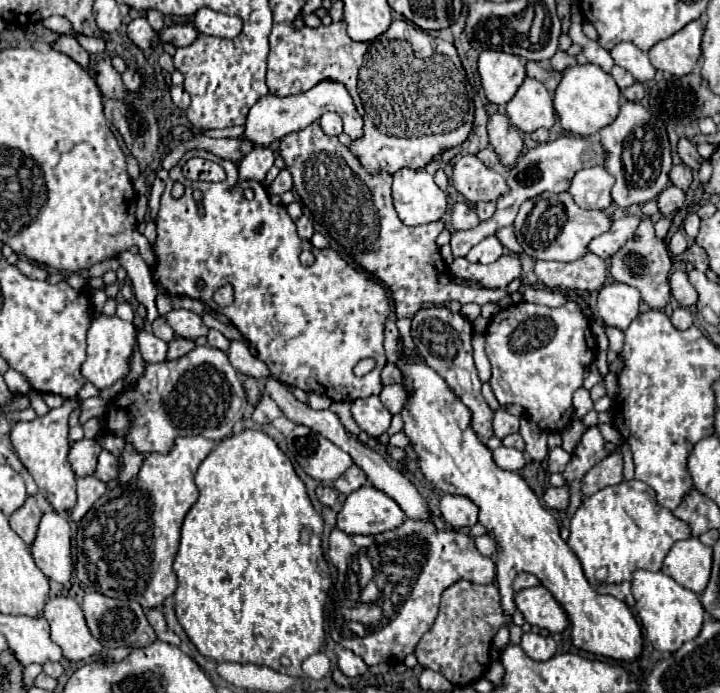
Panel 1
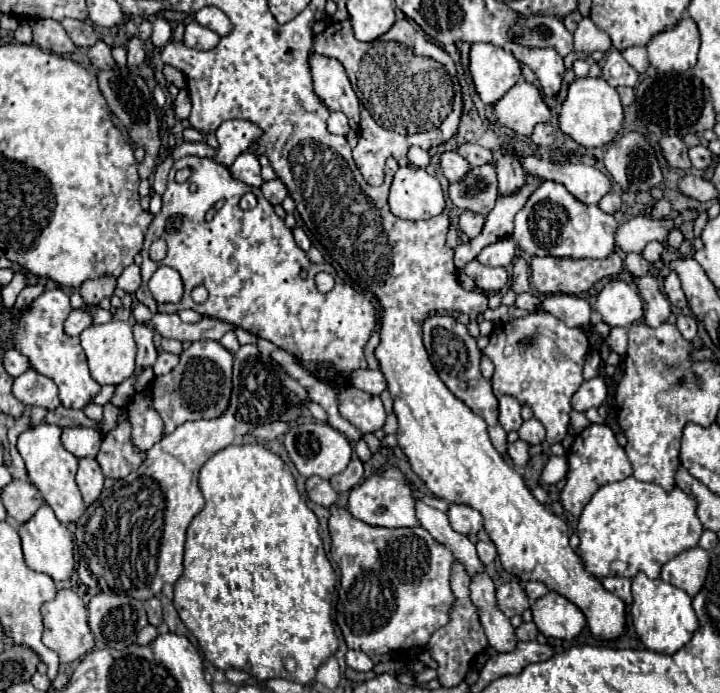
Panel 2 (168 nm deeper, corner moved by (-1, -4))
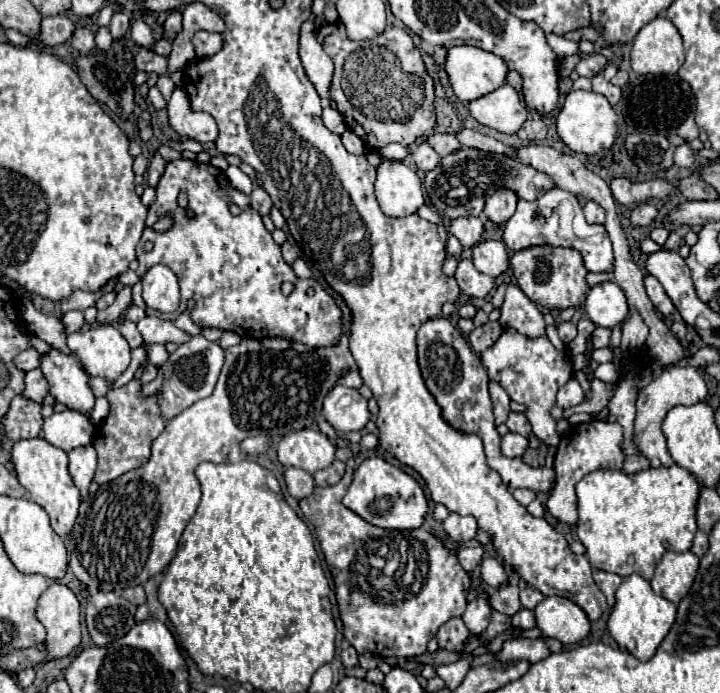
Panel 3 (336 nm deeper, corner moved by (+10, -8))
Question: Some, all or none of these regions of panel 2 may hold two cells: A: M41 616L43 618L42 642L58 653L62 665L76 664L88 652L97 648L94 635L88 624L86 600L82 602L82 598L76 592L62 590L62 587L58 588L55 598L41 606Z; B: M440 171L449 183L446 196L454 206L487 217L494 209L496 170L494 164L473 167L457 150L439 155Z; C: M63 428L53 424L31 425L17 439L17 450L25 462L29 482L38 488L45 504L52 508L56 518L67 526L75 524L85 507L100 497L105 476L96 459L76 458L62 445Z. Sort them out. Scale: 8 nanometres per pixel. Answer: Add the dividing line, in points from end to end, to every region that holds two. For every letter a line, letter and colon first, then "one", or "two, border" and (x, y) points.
A: one
B: two, border (473, 167), (463, 180), (449, 184)
C: two, border (79, 459), (74, 480), (85, 506)

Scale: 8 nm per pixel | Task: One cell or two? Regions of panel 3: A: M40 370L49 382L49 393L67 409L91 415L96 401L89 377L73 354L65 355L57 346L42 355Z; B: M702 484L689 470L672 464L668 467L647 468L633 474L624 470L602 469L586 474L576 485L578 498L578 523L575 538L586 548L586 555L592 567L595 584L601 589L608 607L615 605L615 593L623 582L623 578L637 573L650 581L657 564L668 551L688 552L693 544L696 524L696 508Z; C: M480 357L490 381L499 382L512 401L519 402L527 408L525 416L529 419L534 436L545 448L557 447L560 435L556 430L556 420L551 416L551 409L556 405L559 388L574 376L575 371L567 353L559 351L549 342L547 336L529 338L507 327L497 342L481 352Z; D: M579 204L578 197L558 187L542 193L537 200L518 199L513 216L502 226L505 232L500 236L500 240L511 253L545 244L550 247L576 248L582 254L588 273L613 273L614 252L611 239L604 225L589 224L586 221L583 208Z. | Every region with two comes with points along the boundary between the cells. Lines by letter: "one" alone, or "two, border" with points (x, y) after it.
A: one
B: two, border (592, 569), (595, 567), (605, 569), (623, 577)
C: one
D: one

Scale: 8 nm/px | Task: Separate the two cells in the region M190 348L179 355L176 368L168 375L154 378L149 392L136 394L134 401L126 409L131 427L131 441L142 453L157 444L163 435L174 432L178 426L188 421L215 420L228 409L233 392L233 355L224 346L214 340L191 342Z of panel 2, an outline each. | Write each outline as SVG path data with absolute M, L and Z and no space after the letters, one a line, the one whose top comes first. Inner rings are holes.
M201 340L191 342L190 348L184 349L179 355L176 368L168 375L154 378L149 390L151 403L156 413L160 415L163 423L163 435L174 432L178 426L188 421L215 420L222 416L228 409L229 401L233 392L233 355L224 346L214 340Z
M150 392L136 394L125 411L131 427L131 441L142 453L163 437L163 423L151 403Z

